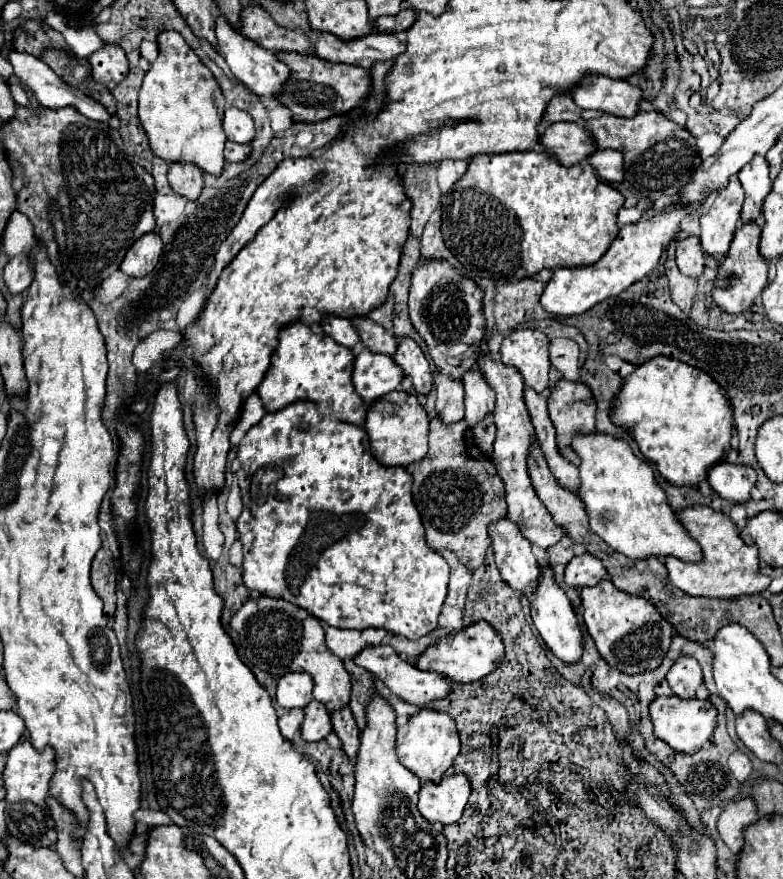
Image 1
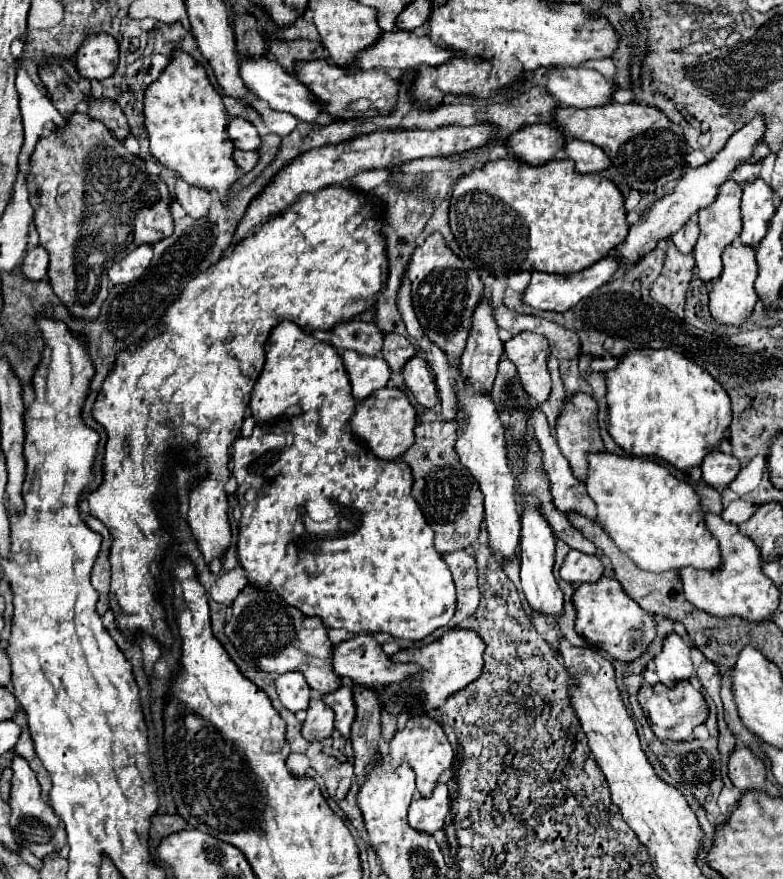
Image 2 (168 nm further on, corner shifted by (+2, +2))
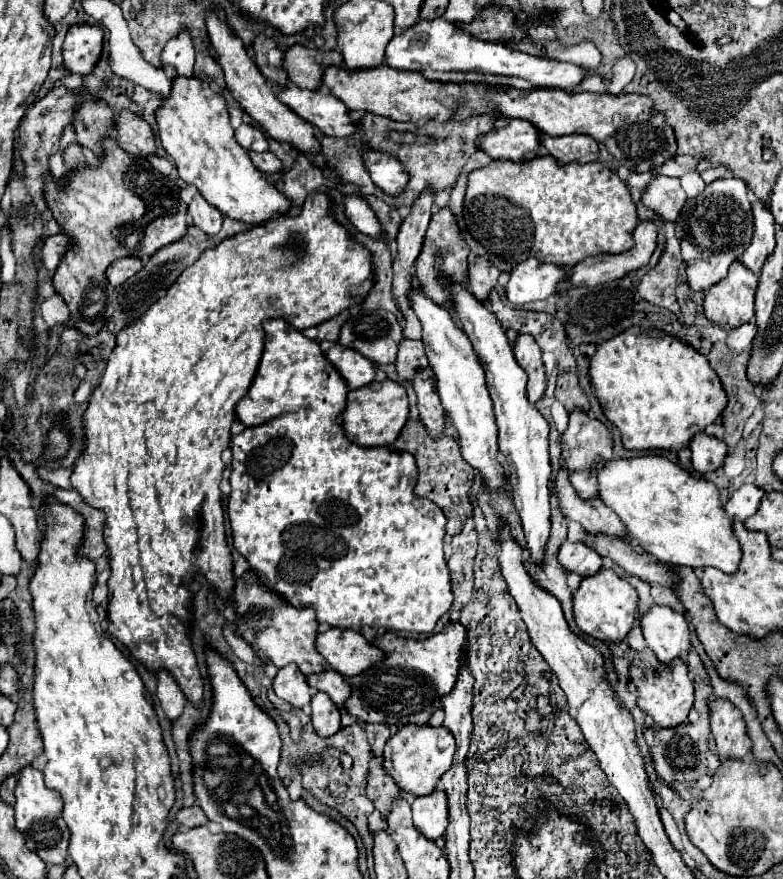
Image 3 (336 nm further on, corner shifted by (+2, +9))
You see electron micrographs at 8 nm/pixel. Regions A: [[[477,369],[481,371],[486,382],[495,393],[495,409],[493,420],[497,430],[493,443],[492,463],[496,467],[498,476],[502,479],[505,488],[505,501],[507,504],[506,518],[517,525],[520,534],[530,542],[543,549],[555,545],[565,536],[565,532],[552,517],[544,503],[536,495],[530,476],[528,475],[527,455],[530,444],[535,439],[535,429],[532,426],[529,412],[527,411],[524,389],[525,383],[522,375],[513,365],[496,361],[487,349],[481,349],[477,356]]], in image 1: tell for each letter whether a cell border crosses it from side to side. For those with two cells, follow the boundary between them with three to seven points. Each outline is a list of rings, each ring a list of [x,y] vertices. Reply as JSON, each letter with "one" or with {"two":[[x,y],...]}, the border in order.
{"A":"one"}

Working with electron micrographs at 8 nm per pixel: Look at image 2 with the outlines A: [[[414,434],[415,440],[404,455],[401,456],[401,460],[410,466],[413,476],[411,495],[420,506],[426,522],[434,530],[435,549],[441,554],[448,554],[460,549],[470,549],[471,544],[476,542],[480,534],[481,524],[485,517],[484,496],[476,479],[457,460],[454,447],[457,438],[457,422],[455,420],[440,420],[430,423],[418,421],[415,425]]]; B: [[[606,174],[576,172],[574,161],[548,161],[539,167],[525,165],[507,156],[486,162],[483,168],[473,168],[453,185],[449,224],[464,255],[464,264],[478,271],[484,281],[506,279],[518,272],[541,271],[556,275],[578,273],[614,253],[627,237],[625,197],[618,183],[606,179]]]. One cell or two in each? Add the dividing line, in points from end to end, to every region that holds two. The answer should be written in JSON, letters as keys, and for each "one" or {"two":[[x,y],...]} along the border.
{"A":"one","B":"one"}

